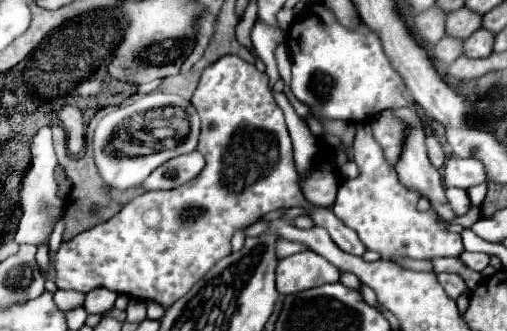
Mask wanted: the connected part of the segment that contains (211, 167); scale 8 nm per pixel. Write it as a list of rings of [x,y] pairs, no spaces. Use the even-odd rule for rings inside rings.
[[[224,55],[202,71],[200,83],[192,95],[192,105],[202,119],[196,151],[206,157],[206,167],[198,177],[176,189],[138,195],[110,221],[100,223],[70,241],[62,241],[54,257],[58,289],[88,293],[96,287],[108,287],[116,293],[132,295],[136,299],[154,299],[168,309],[172,303],[176,303],[176,299],[184,297],[184,293],[188,293],[192,285],[200,281],[200,277],[204,277],[204,273],[216,261],[230,255],[230,239],[234,231],[244,229],[258,221],[262,215],[278,211],[282,207],[306,209],[314,225],[324,227],[342,251],[350,255],[362,255],[366,251],[354,229],[348,229],[330,209],[322,209],[316,205],[312,207],[312,203],[302,199],[298,187],[298,171],[292,159],[292,141],[284,123],[284,113],[270,93],[266,73],[256,71],[252,63],[240,59],[238,55]]]

